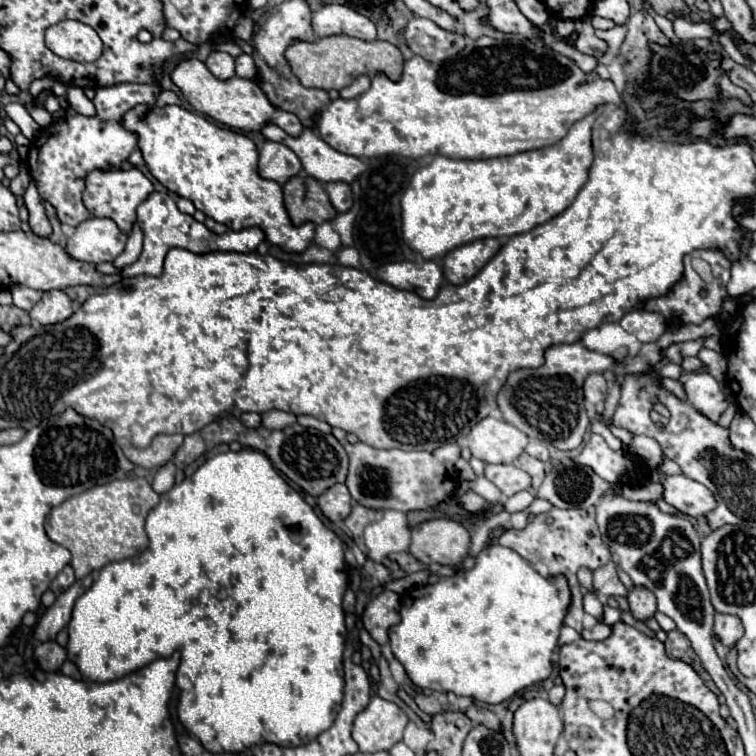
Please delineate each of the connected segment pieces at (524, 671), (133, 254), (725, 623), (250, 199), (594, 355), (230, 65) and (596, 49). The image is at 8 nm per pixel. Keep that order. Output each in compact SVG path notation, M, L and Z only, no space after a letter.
M488 543L472 569L462 575L442 577L436 585L414 587L402 595L402 621L390 627L390 645L404 665L410 681L420 689L466 695L482 703L502 703L514 693L544 681L552 673L552 653L570 609L572 595L564 575L542 577L516 551Z
M134 223L134 229L132 229L132 233L130 233L130 237L128 237L128 243L126 243L126 249L122 251L122 255L118 255L118 257L114 259L114 265L116 265L118 269L128 267L128 265L132 265L132 263L138 261L140 253L142 253L142 231L140 231L138 225Z
M716 613L716 617L714 617L714 635L720 639L722 645L734 647L736 641L744 635L744 627L742 627L738 617Z
M138 105L122 117L122 125L138 135L138 149L150 173L172 193L192 201L206 217L240 231L260 227L266 239L284 251L300 253L314 237L312 223L294 227L282 201L282 187L258 175L258 149L242 133L209 121L178 105Z
M582 343L556 345L546 351L546 363L538 369L514 371L498 393L498 409L504 421L526 433L530 439L540 439L558 449L572 451L580 447L588 431L590 419L584 409L582 383L590 373L614 371L616 359L598 351L590 351Z
M210 53L210 57L206 59L206 67L210 69L210 73L218 79L232 79L236 75L234 71L234 57L230 57L228 53Z
M586 15L580 21L576 21L576 31L580 33L580 37L576 41L576 49L578 51L582 51L586 55L594 55L594 57L600 57L606 51L608 45L594 35L594 29L592 29L592 23L590 23L590 15Z

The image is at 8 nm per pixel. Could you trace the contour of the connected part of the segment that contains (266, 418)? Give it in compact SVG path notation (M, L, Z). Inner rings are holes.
M268 411L262 413L262 425L266 429L284 429L288 425L292 425L296 421L296 417L292 413L286 411Z

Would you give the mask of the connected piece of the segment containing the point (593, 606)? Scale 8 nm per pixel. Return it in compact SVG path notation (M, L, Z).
M586 593L584 595L584 611L590 613L596 621L602 621L604 619L604 605L598 599L596 593Z

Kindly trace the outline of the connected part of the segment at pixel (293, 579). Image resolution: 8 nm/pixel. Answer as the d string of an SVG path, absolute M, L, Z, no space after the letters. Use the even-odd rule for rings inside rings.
M242 449L238 453L228 451L210 457L196 469L192 477L186 477L180 485L174 485L168 493L160 495L160 503L146 517L146 535L150 539L150 545L144 553L132 559L108 563L100 571L94 585L82 597L78 597L74 605L72 621L66 627L67 633L70 633L66 649L68 659L80 669L82 677L98 683L122 679L128 673L150 665L154 659L168 657L174 649L180 651L180 667L176 673L176 685L180 689L178 717L182 725L190 733L194 733L210 753L238 753L258 743L298 747L314 741L322 731L330 729L344 697L342 651L346 625L342 595L348 589L348 571L344 563L342 541L320 521L320 517L302 499L302 495L276 473L268 457L254 449Z

